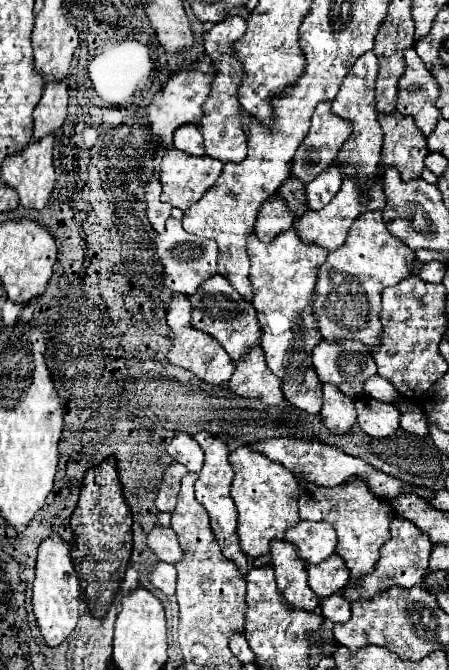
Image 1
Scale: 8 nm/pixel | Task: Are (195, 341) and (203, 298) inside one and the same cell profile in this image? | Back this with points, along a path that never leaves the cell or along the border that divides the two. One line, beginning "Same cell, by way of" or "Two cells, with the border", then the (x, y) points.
Two cells, with the border (188, 297), (192, 306), (190, 327), (212, 336), (221, 345), (221, 348), (234, 359)

